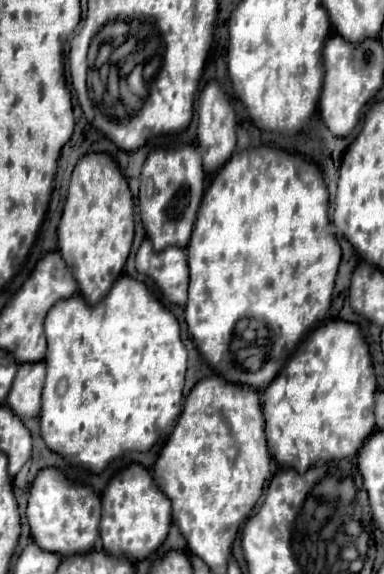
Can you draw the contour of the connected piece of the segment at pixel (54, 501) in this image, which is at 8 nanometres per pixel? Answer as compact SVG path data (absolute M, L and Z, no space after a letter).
M59 468L39 470L29 490L27 520L31 526L33 540L43 550L57 550L63 556L89 552L99 534L99 516L101 498L91 486L69 480Z

